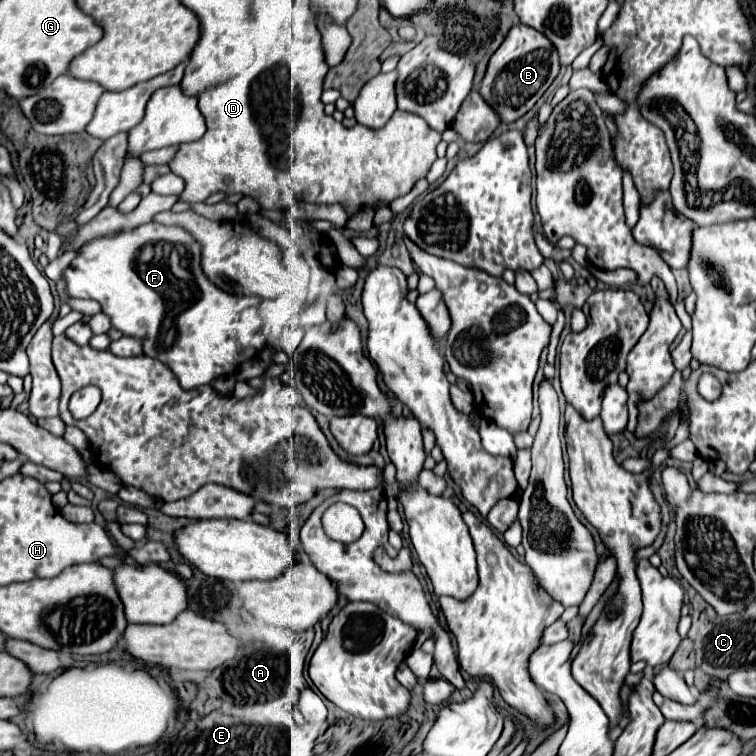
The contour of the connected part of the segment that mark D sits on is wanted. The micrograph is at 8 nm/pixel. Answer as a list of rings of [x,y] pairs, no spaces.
[[[305,13],[305,17],[305,23],[297,25],[291,35],[289,49],[281,51],[277,61],[257,63],[237,79],[229,79],[219,87],[207,87],[199,95],[199,109],[205,117],[207,131],[195,143],[181,143],[175,159],[169,163],[169,169],[185,181],[179,201],[197,203],[221,191],[253,197],[263,209],[289,209],[295,201],[339,203],[345,207],[347,217],[353,217],[365,207],[375,209],[379,203],[391,205],[393,199],[407,195],[427,175],[431,163],[437,159],[435,147],[441,141],[441,133],[423,123],[419,115],[395,111],[381,129],[367,129],[357,123],[349,131],[331,115],[323,113],[319,97],[329,67],[323,63],[321,35],[311,23],[311,13]]]

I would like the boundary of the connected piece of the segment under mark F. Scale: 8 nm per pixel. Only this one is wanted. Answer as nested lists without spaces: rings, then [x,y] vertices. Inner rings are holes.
[[[147,223],[133,231],[123,231],[113,237],[97,237],[83,245],[77,259],[65,269],[67,295],[79,299],[95,299],[101,303],[101,311],[111,319],[111,325],[123,335],[139,337],[143,341],[143,353],[165,363],[181,387],[193,389],[207,385],[209,381],[227,375],[225,365],[239,365],[245,361],[243,343],[261,343],[261,317],[257,313],[259,297],[237,297],[217,289],[201,271],[201,247],[181,227],[159,227],[159,223]]]

